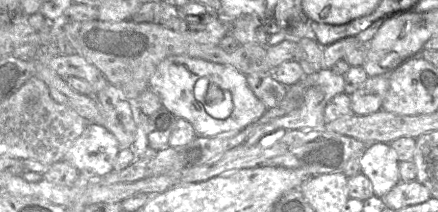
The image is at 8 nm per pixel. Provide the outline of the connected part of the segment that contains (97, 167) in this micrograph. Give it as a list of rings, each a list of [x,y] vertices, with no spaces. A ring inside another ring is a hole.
[[[88,122],[62,160],[75,166],[79,172],[105,176],[114,170],[120,149],[117,138],[109,130],[97,122]]]

